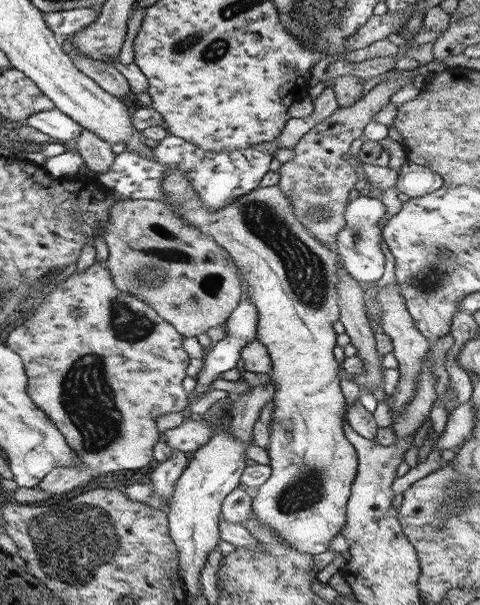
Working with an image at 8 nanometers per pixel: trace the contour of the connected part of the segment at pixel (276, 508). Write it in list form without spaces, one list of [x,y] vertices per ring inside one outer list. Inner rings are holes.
[[[178,169],[163,173],[161,191],[165,193],[175,215],[210,237],[221,247],[228,261],[234,262],[242,288],[256,308],[255,339],[267,349],[271,359],[269,377],[275,390],[271,399],[273,422],[269,423],[269,443],[266,447],[271,472],[256,493],[251,494],[251,511],[254,511],[262,527],[268,527],[278,539],[284,540],[296,551],[310,556],[323,553],[344,526],[345,506],[357,472],[355,449],[344,437],[345,403],[338,386],[338,363],[332,356],[337,335],[332,323],[339,319],[336,303],[339,278],[337,255],[308,233],[310,228],[305,228],[294,215],[291,199],[277,185],[258,186],[216,211],[209,210],[199,200],[189,179]],[[280,421],[293,421],[294,424],[286,427]]]

